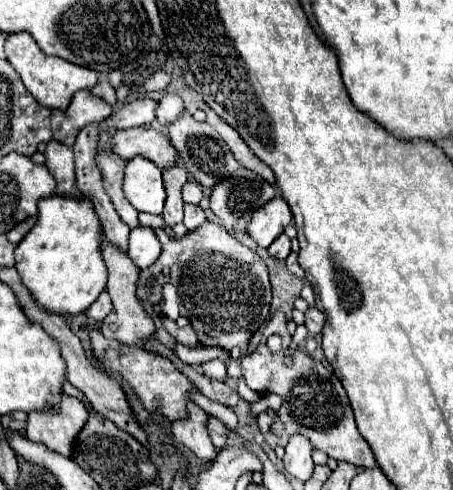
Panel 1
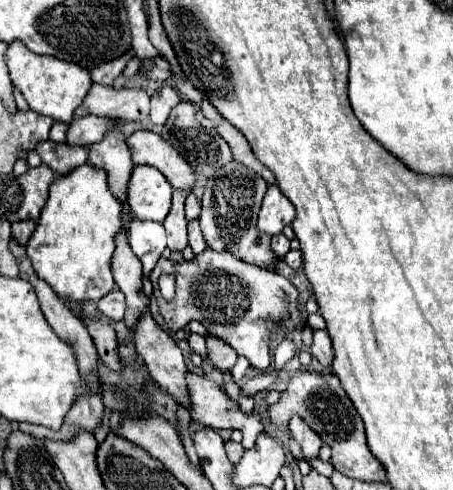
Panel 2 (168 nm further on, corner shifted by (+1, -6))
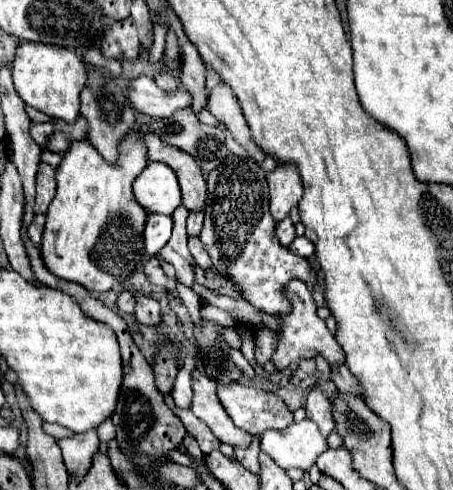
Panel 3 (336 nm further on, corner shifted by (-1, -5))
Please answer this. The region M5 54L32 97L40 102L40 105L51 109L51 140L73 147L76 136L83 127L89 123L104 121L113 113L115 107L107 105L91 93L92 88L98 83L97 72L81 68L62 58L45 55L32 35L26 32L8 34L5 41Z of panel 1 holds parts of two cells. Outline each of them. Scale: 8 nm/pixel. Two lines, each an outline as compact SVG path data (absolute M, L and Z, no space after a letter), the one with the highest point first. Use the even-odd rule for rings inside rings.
M26 32L8 34L5 41L5 54L8 62L16 69L24 87L32 97L40 102L40 105L51 110L65 111L76 91L92 90L98 83L99 74L97 72L93 72L92 69L81 68L79 65L62 58L45 55L32 35Z
M91 90L76 91L65 111L51 110L51 140L73 147L76 136L83 127L104 121L114 109L115 107L94 96Z

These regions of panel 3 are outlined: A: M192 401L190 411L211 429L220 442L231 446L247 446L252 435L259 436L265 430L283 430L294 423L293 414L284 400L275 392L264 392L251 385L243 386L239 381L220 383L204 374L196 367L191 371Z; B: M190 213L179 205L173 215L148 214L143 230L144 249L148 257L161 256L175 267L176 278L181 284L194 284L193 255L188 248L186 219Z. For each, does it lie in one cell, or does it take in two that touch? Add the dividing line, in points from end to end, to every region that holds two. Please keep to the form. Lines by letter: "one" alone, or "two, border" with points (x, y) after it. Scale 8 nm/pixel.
A: two, border (217, 382), (215, 384), (215, 393), (222, 408), (238, 427), (251, 435)
B: two, border (171, 215), (170, 238), (159, 250), (158, 255)

